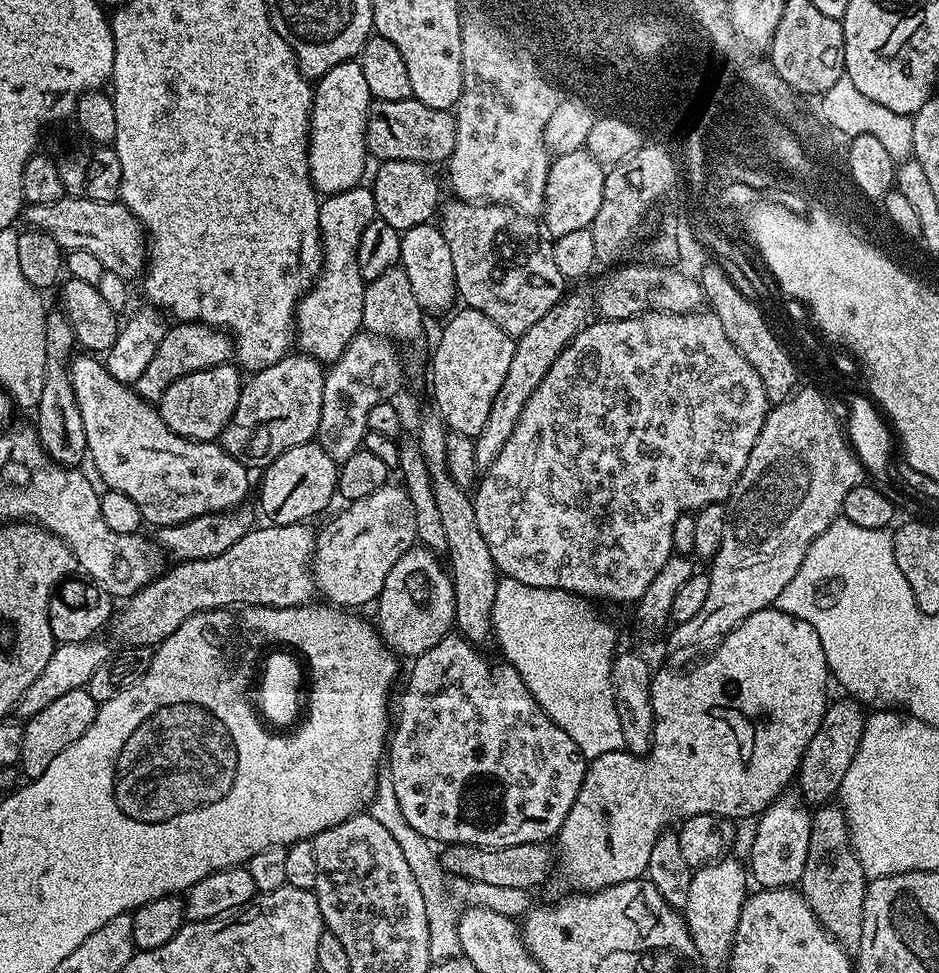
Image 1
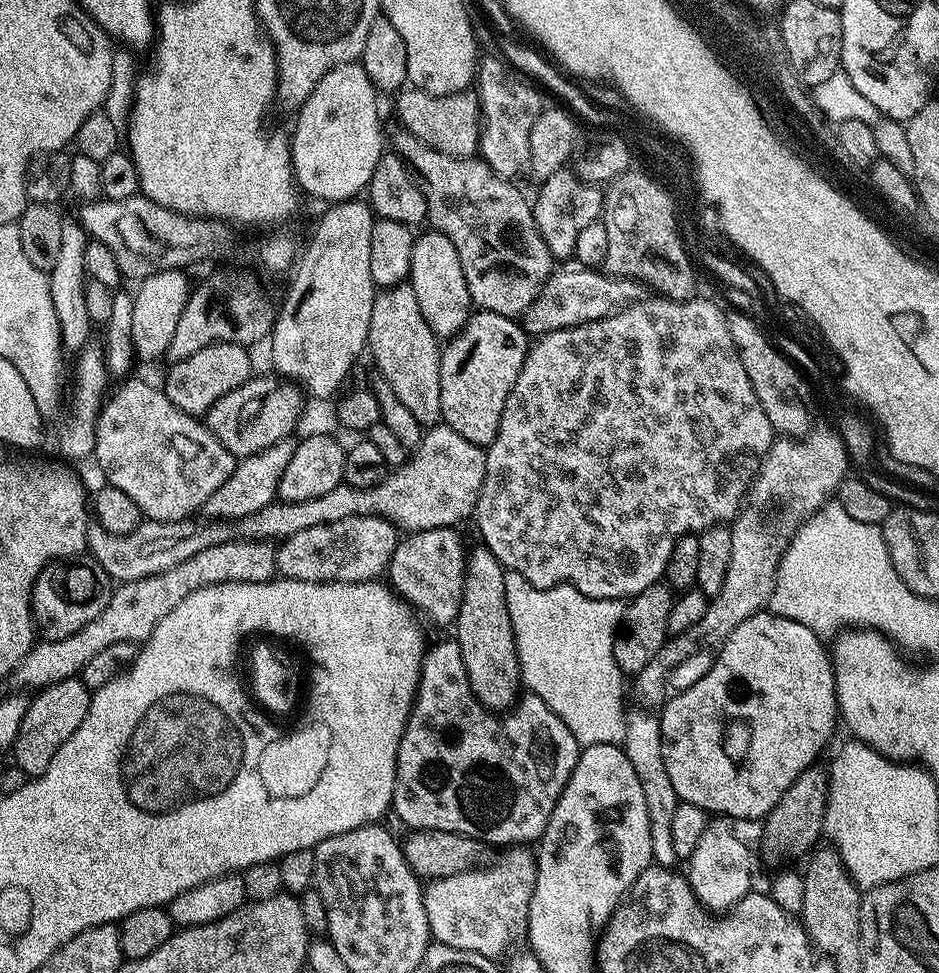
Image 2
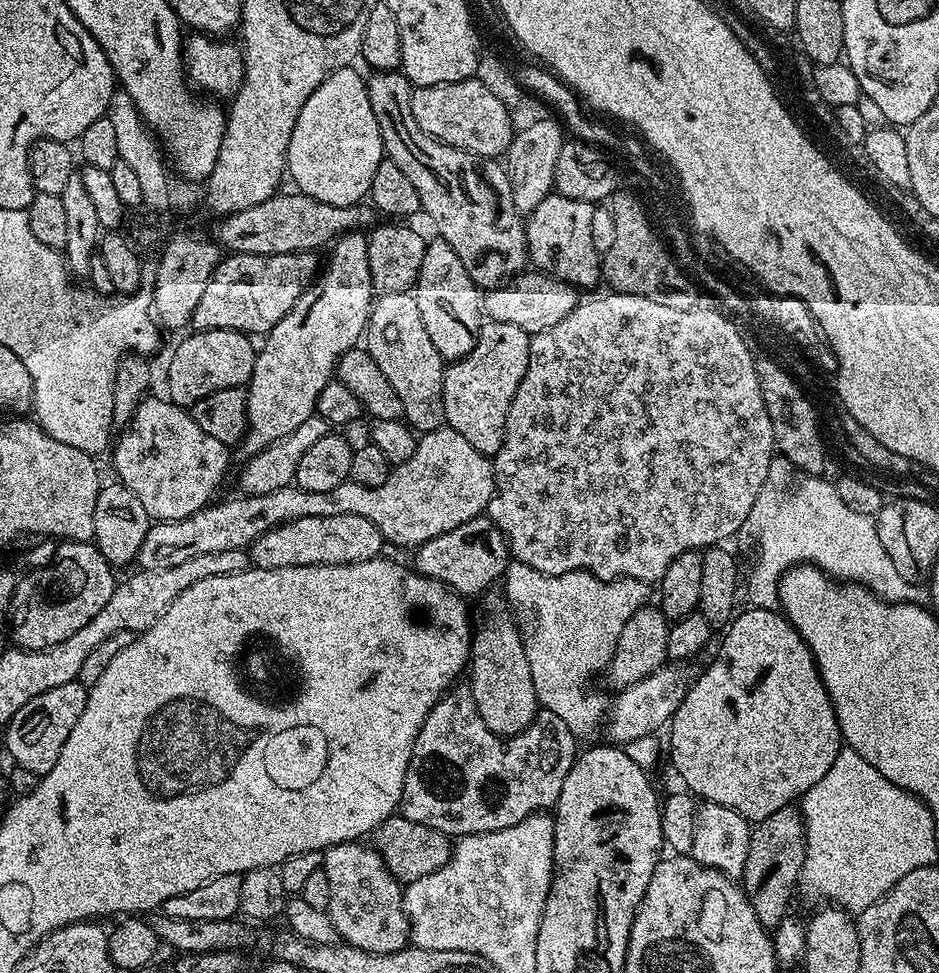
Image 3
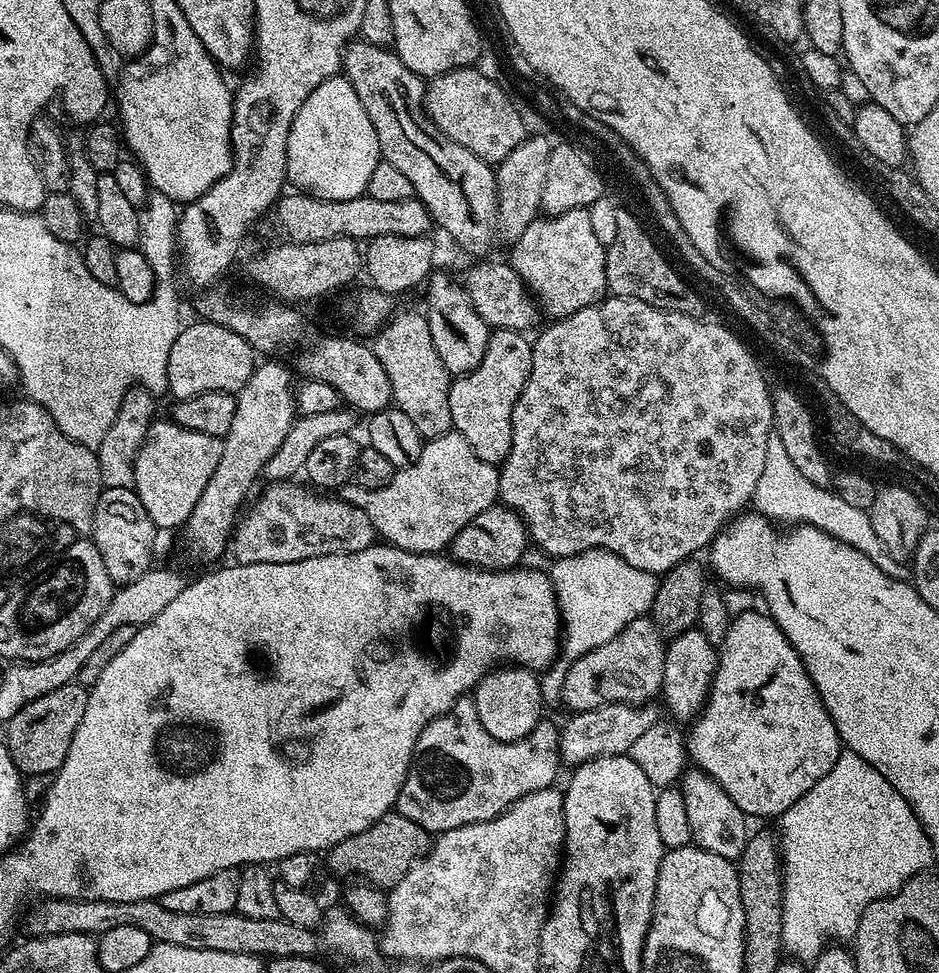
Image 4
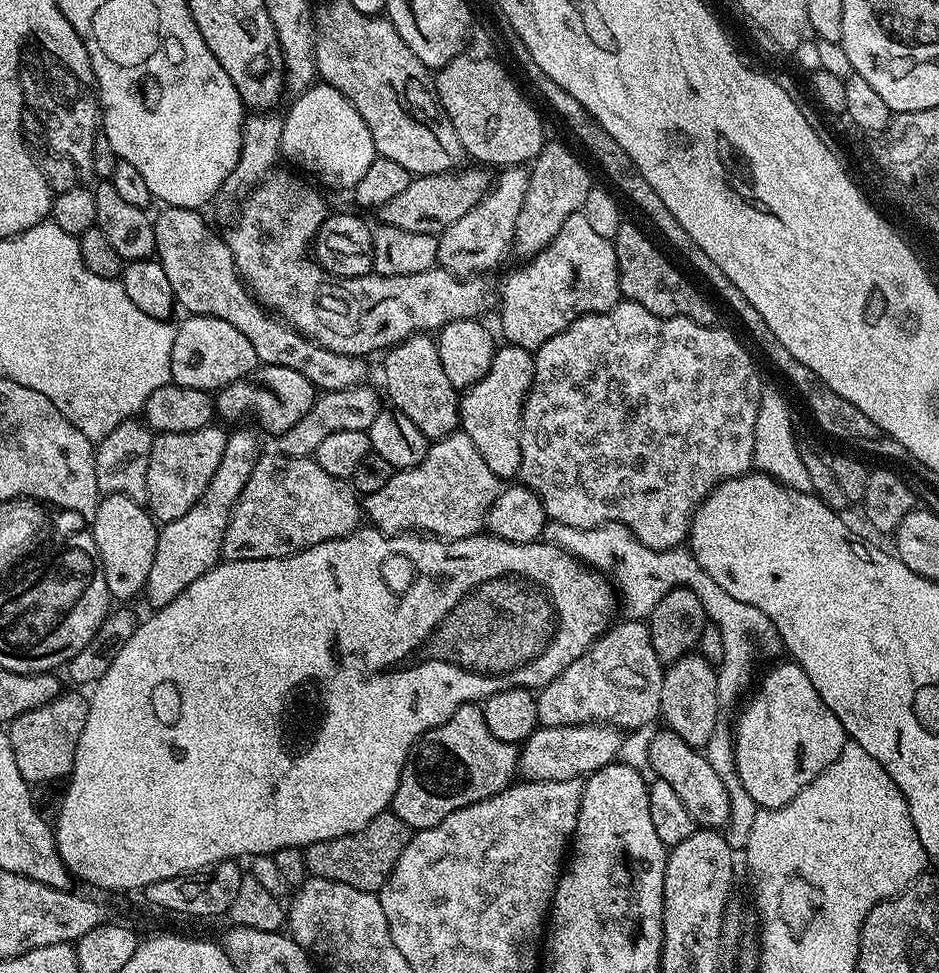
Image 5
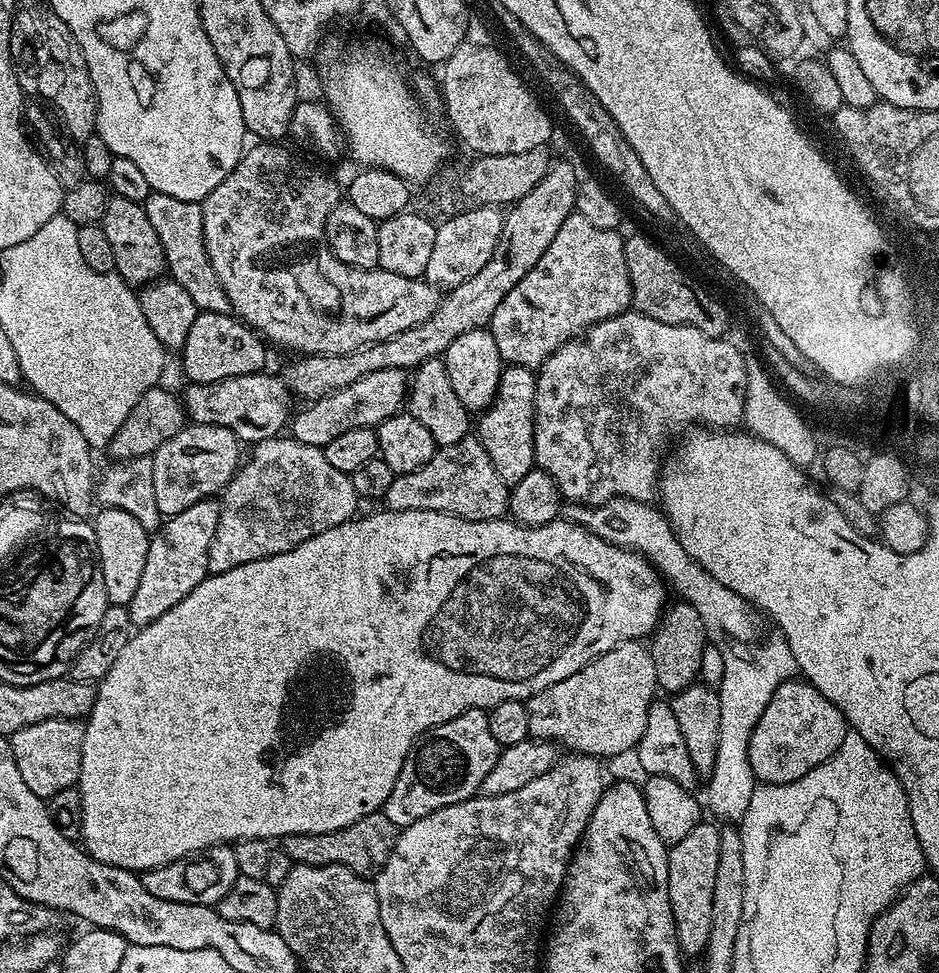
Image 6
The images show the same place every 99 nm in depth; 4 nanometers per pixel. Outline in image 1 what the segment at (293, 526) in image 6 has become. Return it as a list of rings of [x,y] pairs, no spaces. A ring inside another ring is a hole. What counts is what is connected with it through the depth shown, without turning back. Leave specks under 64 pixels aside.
[[[396,482],[383,484],[374,494],[366,494],[366,498],[351,501],[348,507],[348,532],[338,525],[320,528],[316,533],[316,553],[312,556],[312,575],[316,577],[316,587],[323,599],[333,606],[345,610],[360,610],[363,604],[371,605],[380,597],[382,586],[386,582],[386,574],[390,574],[390,566],[402,558],[406,550],[416,543],[416,527],[414,526],[414,506],[408,497],[408,491]]]

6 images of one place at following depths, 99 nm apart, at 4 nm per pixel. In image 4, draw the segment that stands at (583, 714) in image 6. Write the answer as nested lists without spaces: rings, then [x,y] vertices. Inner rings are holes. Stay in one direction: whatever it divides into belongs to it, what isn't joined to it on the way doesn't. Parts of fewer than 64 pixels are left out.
[[[640,616],[614,639],[567,665],[560,700],[573,713],[589,712],[604,704],[646,704],[661,695],[665,637],[648,616]]]

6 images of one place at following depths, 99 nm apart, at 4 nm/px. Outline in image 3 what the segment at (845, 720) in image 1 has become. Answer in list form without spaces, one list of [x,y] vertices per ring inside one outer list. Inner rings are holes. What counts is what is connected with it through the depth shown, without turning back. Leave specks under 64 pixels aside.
[[[789,806],[770,814],[751,829],[750,846],[746,850],[746,862],[742,877],[742,891],[747,896],[758,922],[766,930],[774,930],[782,918],[790,915],[792,892],[797,891],[802,862],[806,854],[804,818],[799,807]]]

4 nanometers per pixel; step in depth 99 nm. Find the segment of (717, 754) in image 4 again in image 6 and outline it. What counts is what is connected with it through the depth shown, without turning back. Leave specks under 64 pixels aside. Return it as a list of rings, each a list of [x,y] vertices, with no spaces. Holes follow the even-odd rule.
[[[793,678],[782,682],[778,690],[774,690],[774,698],[770,698],[770,706],[762,710],[762,718],[758,718],[758,726],[750,734],[750,766],[754,770],[757,781],[762,784],[789,784],[814,770],[814,766],[822,766],[842,746],[850,725],[844,716],[818,690],[803,678]]]

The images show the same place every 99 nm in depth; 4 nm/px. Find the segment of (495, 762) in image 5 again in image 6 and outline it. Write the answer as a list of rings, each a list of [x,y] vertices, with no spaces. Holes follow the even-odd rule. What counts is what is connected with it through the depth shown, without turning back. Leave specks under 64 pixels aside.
[[[471,708],[458,714],[458,718],[450,718],[450,722],[434,726],[421,734],[404,756],[398,782],[394,782],[394,790],[390,790],[390,798],[386,798],[382,811],[403,830],[418,822],[418,818],[434,814],[434,810],[471,800],[480,792],[486,774],[494,770],[501,751],[501,744],[490,734],[488,713],[483,708]]]

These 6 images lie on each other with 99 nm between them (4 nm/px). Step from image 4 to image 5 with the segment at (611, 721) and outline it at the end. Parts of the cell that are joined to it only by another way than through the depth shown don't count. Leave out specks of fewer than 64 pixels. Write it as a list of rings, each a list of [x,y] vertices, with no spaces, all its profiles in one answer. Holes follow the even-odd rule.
[[[575,724],[574,726],[543,726],[528,735],[520,748],[518,772],[525,781],[566,782],[587,778],[608,764],[617,763],[619,747],[625,733],[612,724]]]

